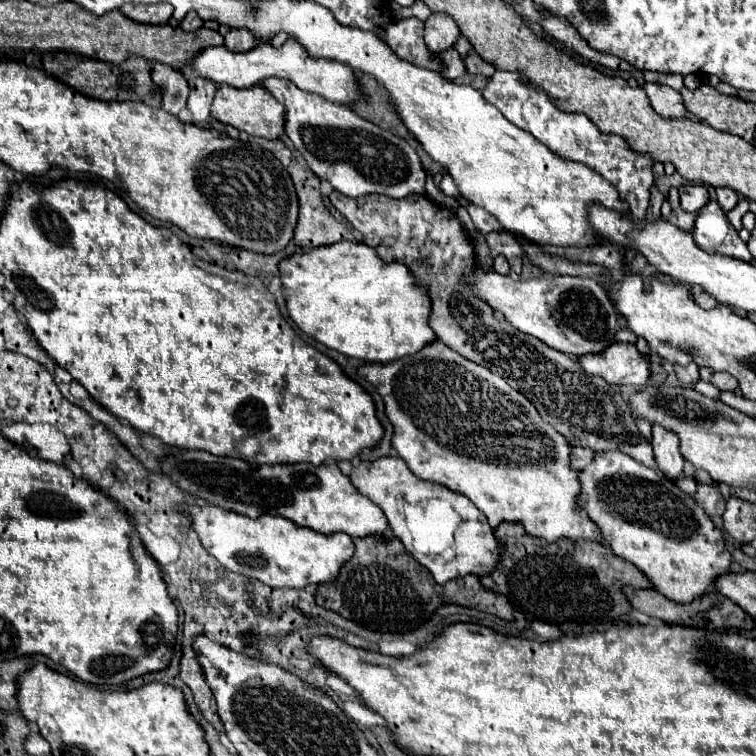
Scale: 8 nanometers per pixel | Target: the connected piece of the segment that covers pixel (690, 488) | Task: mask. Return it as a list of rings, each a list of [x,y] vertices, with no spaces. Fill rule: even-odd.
[[[681,474],[681,476],[675,480],[675,484],[677,484],[683,492],[687,492],[687,494],[695,494],[695,490],[697,490],[697,480],[691,478],[691,476],[685,476],[685,474]]]

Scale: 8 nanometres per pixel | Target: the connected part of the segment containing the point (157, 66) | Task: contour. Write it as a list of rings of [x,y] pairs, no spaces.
[[[155,62],[153,64],[153,80],[163,94],[163,108],[169,114],[177,114],[179,110],[186,107],[190,89],[179,69]]]

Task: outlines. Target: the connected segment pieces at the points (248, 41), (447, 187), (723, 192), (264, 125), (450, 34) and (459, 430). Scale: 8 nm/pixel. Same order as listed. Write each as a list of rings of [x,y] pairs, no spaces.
[[[231,28],[229,34],[225,36],[225,46],[231,52],[247,52],[255,48],[255,36],[247,28]]]
[[[445,174],[443,176],[443,180],[441,180],[441,190],[447,194],[447,196],[451,196],[451,198],[459,198],[459,188],[457,188],[457,184],[453,182],[453,178],[449,176],[449,174]]]
[[[715,188],[715,200],[719,202],[719,206],[727,212],[727,210],[731,210],[731,208],[735,208],[737,206],[737,202],[739,202],[739,196],[735,194],[735,190],[731,190],[731,188]]]
[[[219,84],[213,98],[213,106],[211,106],[211,116],[237,130],[249,132],[251,136],[263,136],[271,140],[283,136],[283,106],[261,86],[237,90],[227,84]]]
[[[433,12],[425,20],[425,44],[433,52],[445,52],[447,48],[451,48],[459,38],[459,34],[461,32],[455,20],[445,12]]]
[[[437,340],[423,348],[423,352],[397,360],[395,364],[361,366],[359,376],[375,384],[381,394],[387,416],[395,426],[393,448],[417,478],[443,484],[449,490],[467,496],[485,512],[493,528],[501,522],[521,522],[529,536],[537,536],[547,542],[555,542],[559,538],[603,540],[599,526],[577,504],[581,482],[579,472],[573,470],[569,462],[571,444],[551,424],[543,422],[537,408],[495,372],[465,360]]]

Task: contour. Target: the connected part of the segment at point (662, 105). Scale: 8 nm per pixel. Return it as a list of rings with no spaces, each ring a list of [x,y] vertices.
[[[645,82],[643,84],[643,90],[653,106],[653,110],[661,116],[671,116],[671,118],[681,118],[685,116],[685,110],[683,110],[683,102],[681,102],[681,96],[679,92],[675,92],[673,88],[669,86],[663,86],[663,84],[651,84],[651,82]]]

